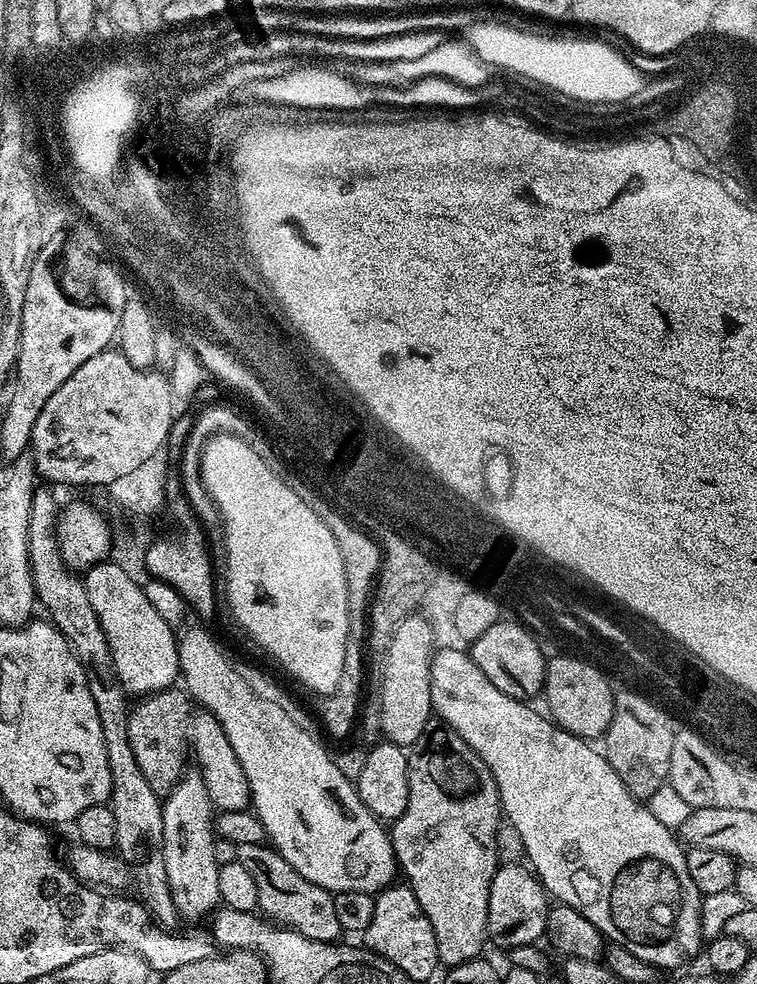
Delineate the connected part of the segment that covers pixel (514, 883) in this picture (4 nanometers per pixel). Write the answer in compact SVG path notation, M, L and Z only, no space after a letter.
M501 863L490 882L487 943L491 947L493 944L496 948L511 950L527 944L535 945L536 939L545 935L550 897L539 879L523 863L521 864Z

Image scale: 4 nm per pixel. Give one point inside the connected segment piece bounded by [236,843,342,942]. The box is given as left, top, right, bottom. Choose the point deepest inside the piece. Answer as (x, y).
(287, 899)

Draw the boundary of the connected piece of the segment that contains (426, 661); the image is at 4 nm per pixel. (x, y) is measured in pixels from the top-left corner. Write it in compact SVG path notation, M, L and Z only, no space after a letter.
M410 620L400 628L392 653L388 659L387 683L382 685L382 736L389 744L409 746L420 740L420 735L428 728L428 719L433 719L432 707L432 658L434 655L432 627L425 627L422 620Z

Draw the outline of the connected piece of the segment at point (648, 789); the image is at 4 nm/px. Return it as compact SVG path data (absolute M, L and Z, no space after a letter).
M633 691L616 696L614 718L602 737L602 751L632 797L647 802L654 790L669 783L670 754L674 750L678 728L672 725L671 718L667 716L669 713L659 703Z

